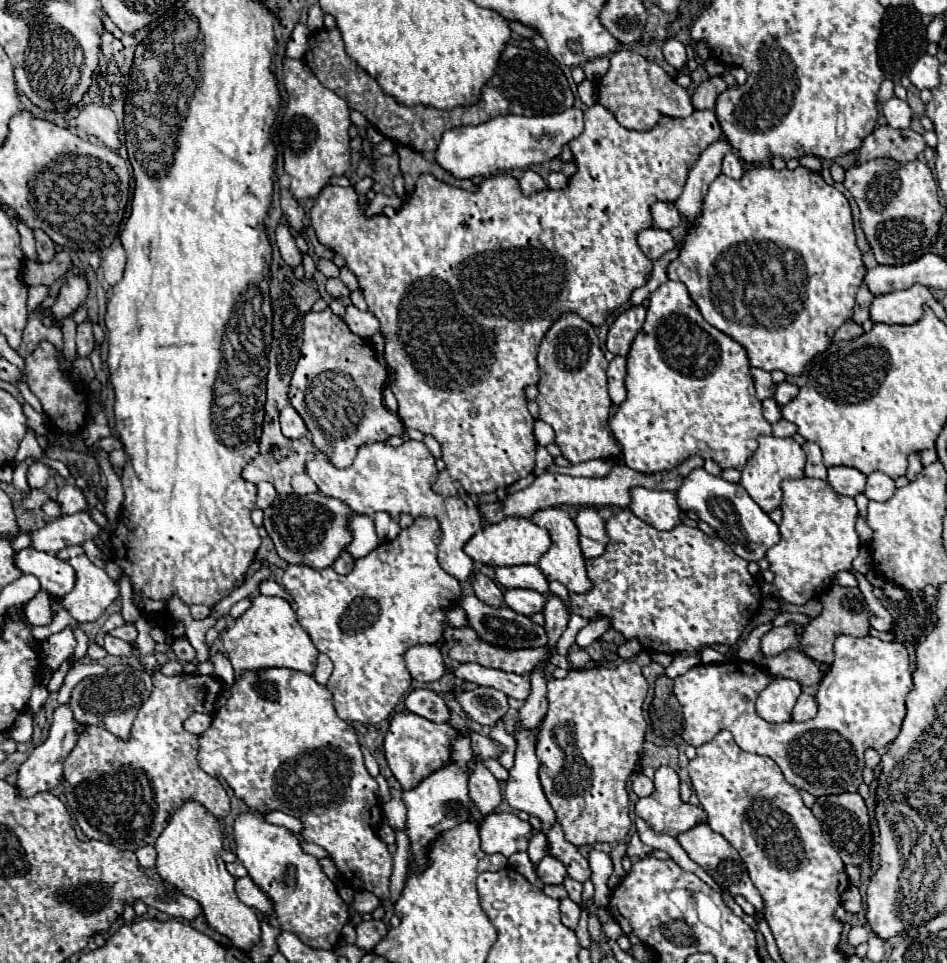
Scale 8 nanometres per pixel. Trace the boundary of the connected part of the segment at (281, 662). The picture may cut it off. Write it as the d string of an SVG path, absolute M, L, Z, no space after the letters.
M255 597L253 605L239 619L235 619L233 627L225 629L221 639L227 657L235 669L235 679L239 679L245 671L259 671L271 667L287 667L313 675L317 665L317 647L309 639L307 631L297 623L291 605L281 597Z

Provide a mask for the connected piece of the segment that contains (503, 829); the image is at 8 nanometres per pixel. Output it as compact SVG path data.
M491 813L481 819L479 837L481 837L481 849L487 855L503 853L505 857L509 857L517 851L527 849L531 837L531 825L521 821L513 813Z

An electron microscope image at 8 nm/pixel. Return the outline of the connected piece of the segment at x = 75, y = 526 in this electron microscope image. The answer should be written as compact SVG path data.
M79 511L47 523L43 529L31 533L31 539L37 551L57 555L57 551L69 545L83 545L85 541L95 539L97 535L99 535L99 525L91 519L89 513Z

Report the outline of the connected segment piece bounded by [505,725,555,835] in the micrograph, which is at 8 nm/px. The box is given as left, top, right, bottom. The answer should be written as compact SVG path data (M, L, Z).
M515 725L513 737L517 741L517 749L515 749L515 765L509 769L509 779L507 779L507 787L505 787L505 799L507 803L517 809L517 811L525 811L531 817L537 817L541 821L541 831L543 835L547 835L547 831L553 827L555 823L555 811L551 811L551 805L547 803L541 783L539 783L539 761L535 755L535 745L537 745L537 729L523 729L519 725Z

